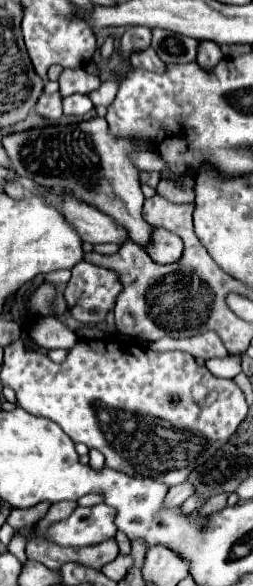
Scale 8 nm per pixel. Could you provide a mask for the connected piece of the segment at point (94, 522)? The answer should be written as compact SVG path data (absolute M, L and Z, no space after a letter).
M104 503L94 507L76 507L68 519L54 523L48 529L46 537L64 547L96 545L116 535L118 529L114 525L114 519L116 509Z

